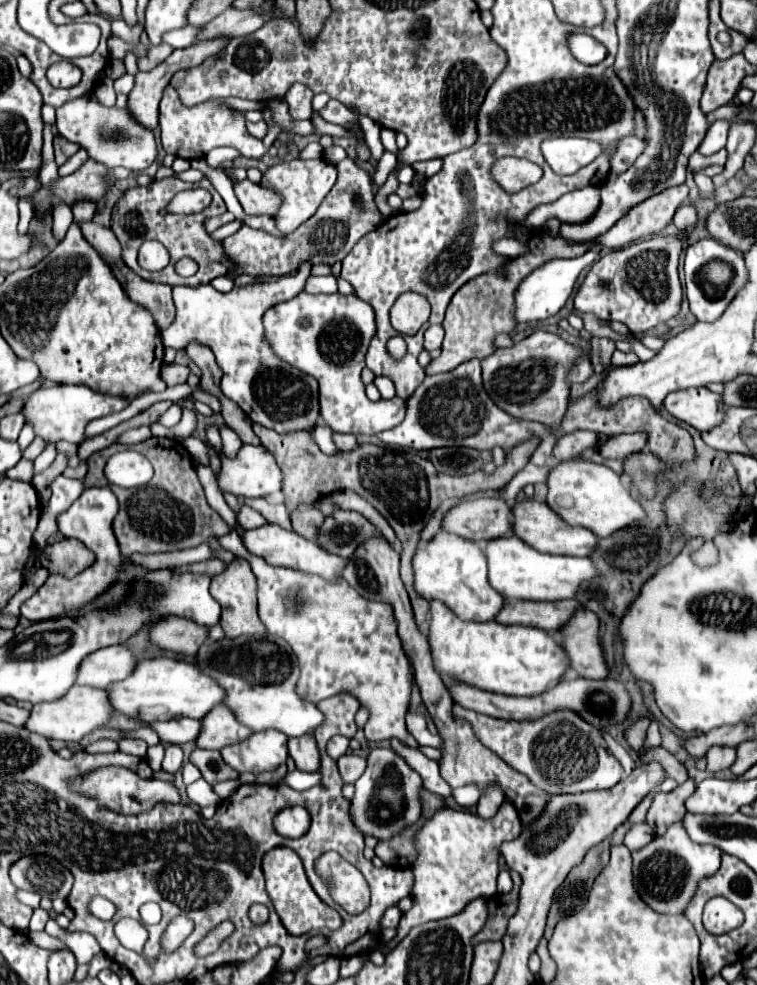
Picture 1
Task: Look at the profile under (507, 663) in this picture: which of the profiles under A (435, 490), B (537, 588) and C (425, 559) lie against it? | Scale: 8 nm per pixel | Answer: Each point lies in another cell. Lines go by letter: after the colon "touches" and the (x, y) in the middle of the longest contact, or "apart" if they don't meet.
A: touches (428, 612)
B: apart
C: touches (456, 615)

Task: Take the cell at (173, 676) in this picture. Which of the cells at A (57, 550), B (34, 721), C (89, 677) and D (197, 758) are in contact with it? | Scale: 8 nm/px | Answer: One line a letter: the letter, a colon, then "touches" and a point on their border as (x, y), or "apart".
A: apart
B: touches (109, 703)
C: touches (123, 678)
D: apart

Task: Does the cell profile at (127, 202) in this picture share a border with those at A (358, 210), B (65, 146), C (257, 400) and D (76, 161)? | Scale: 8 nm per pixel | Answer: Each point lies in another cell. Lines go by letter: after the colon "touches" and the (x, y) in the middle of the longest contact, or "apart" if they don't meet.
A: touches (226, 258)
B: apart
C: touches (191, 285)
D: apart

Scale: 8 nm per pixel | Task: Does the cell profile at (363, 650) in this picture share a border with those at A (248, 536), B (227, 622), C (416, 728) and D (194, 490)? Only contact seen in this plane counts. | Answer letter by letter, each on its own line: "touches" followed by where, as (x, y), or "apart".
A: touches (284, 566)
B: touches (256, 592)
C: touches (409, 731)
D: touches (207, 499)

